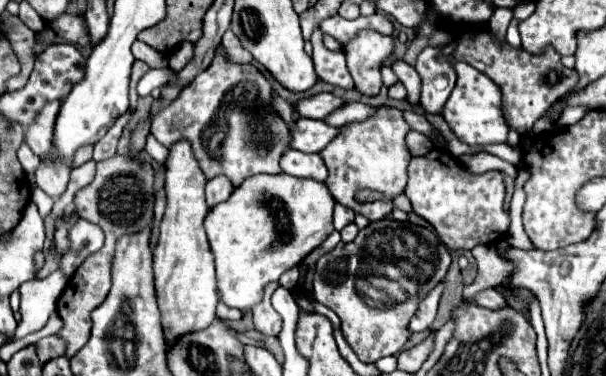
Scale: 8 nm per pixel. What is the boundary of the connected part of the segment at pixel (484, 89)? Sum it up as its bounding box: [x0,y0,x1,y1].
[443,56,509,146]

